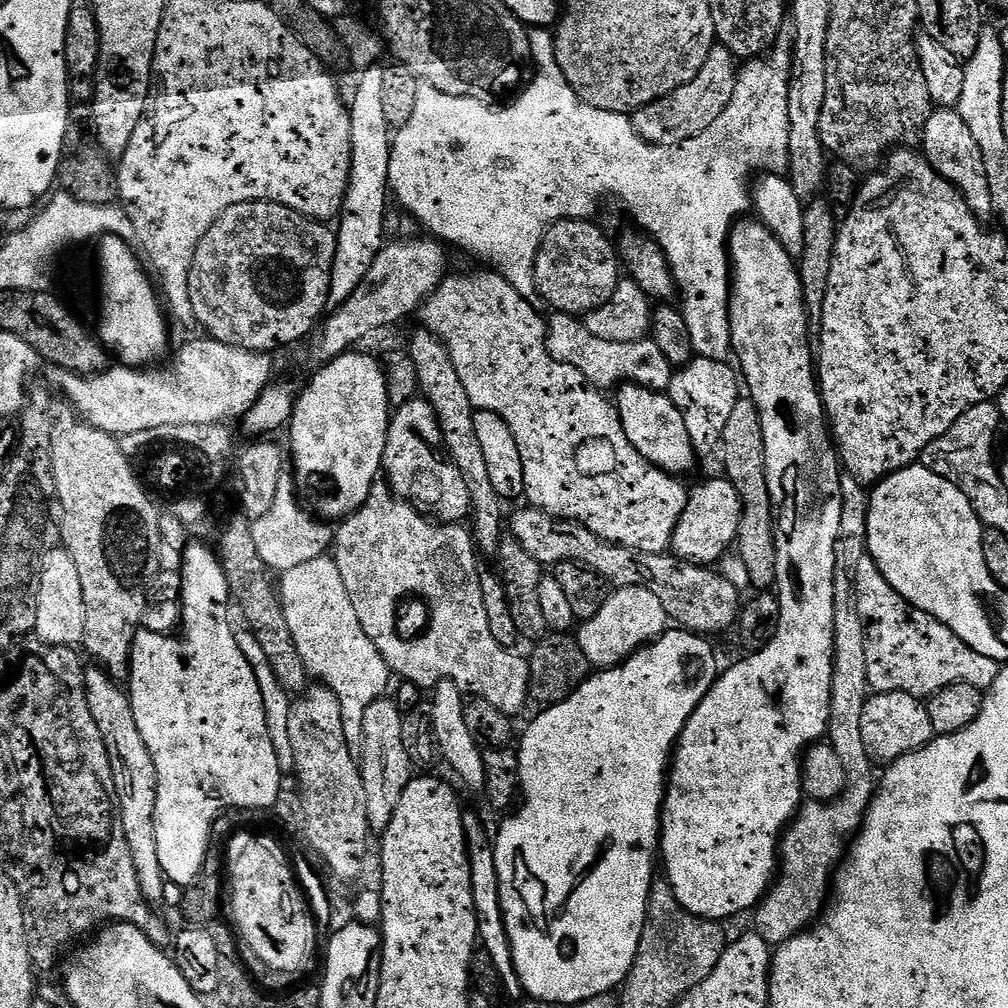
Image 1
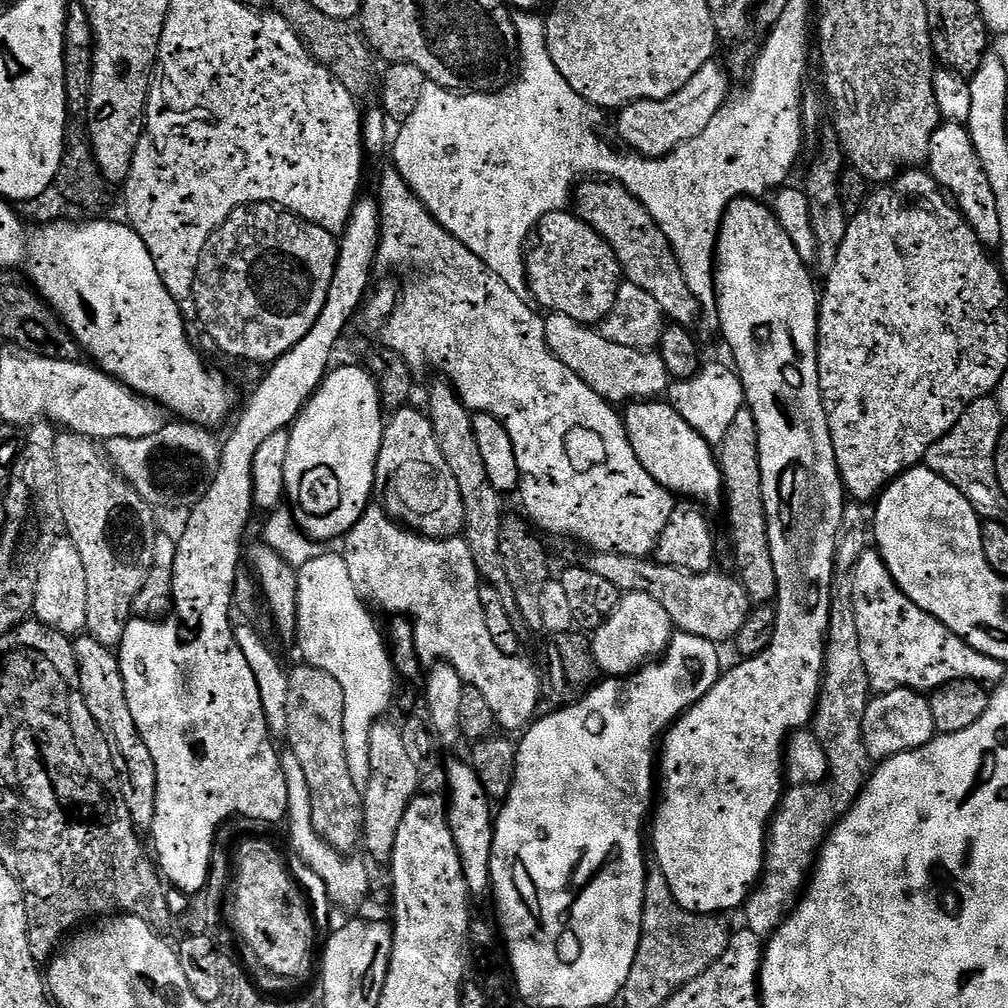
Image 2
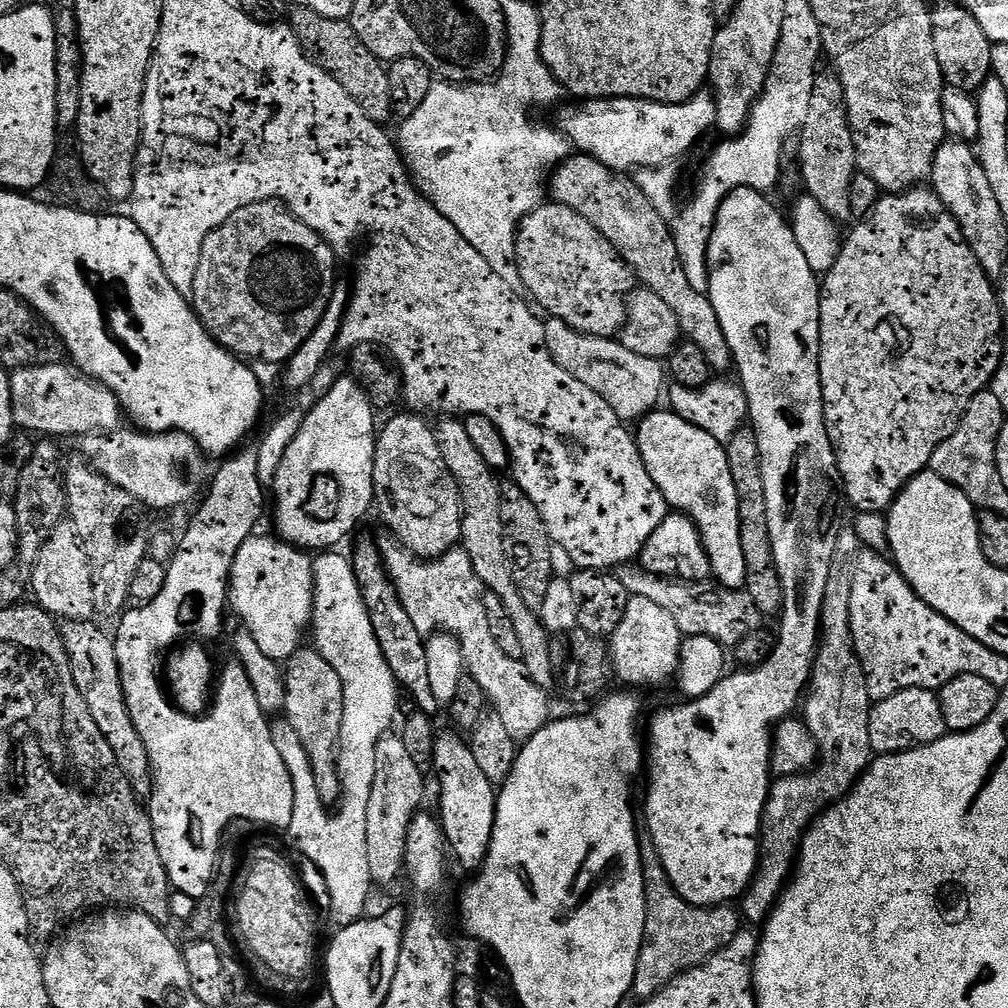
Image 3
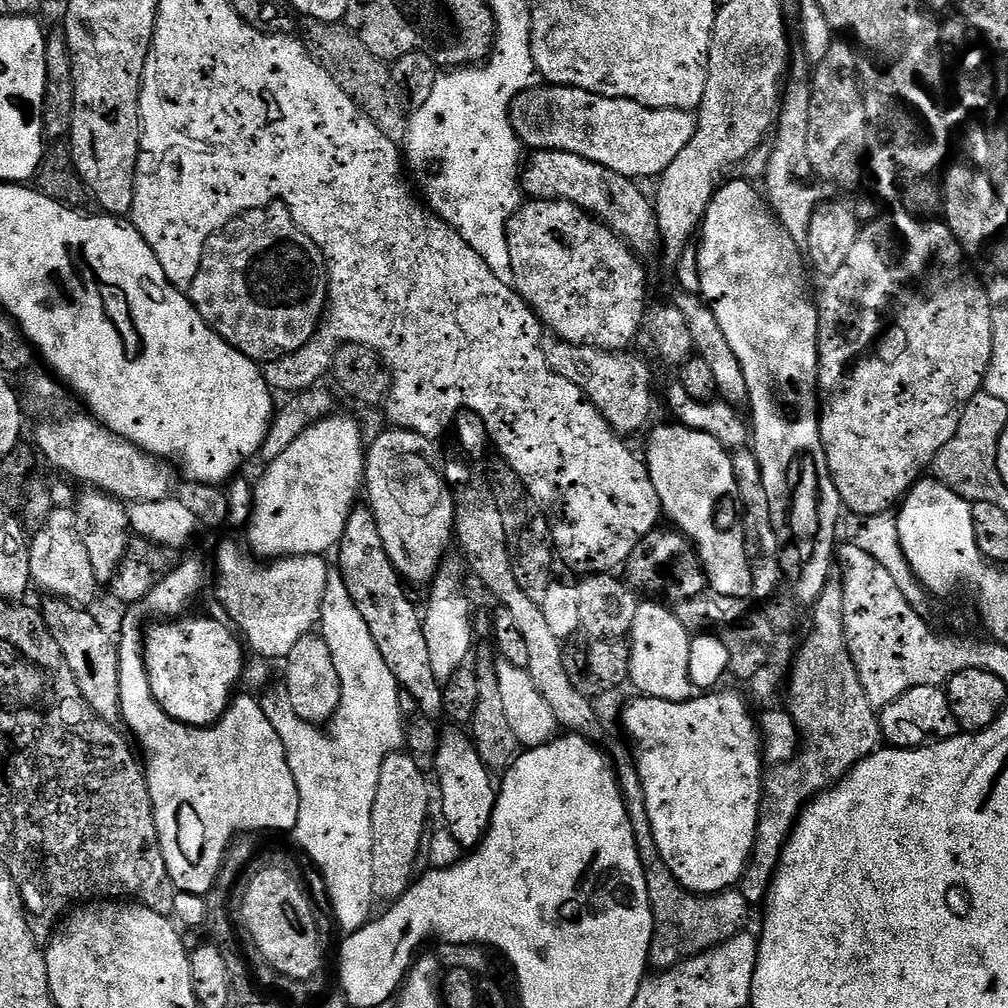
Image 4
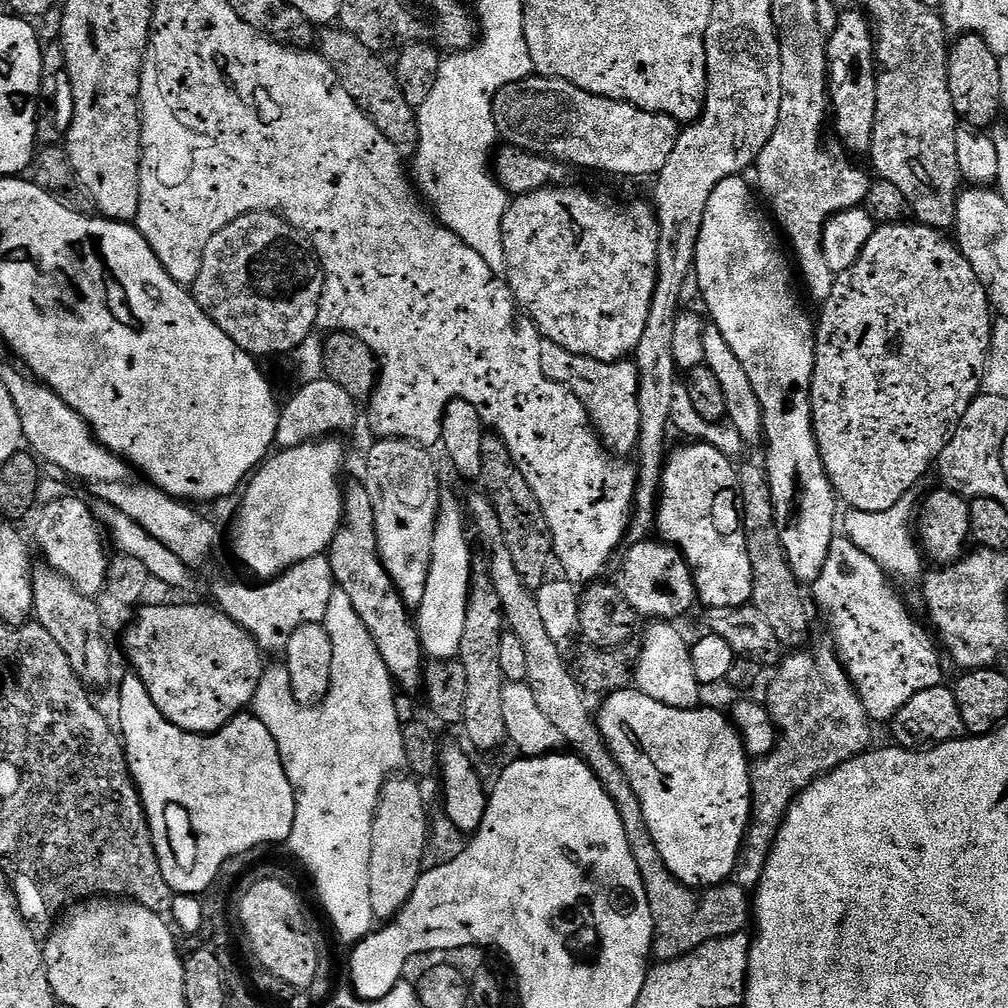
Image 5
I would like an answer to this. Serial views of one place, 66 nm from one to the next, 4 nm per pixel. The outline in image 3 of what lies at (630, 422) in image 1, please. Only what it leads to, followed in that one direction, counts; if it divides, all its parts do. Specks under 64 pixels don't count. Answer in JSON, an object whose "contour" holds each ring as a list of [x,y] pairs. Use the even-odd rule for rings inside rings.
{"contour":[[[660,411],[649,412],[634,428],[636,448],[646,466],[646,474],[650,474],[654,486],[658,486],[669,509],[688,516],[694,522],[694,526],[698,526],[704,549],[710,558],[715,583],[722,588],[743,589],[746,585],[746,554],[742,551],[740,533],[740,499],[738,490],[734,486],[734,474],[730,474],[727,447],[722,443],[719,435],[716,437],[712,433],[715,431],[693,422],[689,417],[688,421],[686,417],[679,416],[676,412]]]}

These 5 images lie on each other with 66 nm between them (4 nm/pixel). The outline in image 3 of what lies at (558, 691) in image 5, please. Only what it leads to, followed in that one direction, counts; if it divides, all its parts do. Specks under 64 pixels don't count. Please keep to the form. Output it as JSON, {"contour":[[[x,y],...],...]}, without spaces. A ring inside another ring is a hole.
{"contour":[[[463,419],[437,420],[440,421],[435,421],[434,431],[438,451],[442,453],[442,462],[446,462],[446,470],[450,470],[460,491],[462,510],[460,544],[464,553],[470,558],[470,566],[474,566],[474,574],[481,584],[487,591],[498,594],[498,598],[502,598],[502,606],[506,606],[506,611],[514,621],[518,643],[522,645],[524,668],[530,674],[530,678],[539,688],[552,690],[552,687],[556,688],[558,684],[558,664],[555,659],[552,661],[553,641],[550,639],[550,633],[544,629],[544,623],[540,621],[539,615],[534,610],[530,610],[522,594],[518,594],[518,586],[514,586],[514,574],[506,558],[506,542],[502,538],[502,510],[500,509],[501,481],[496,481],[497,473],[482,459],[482,454],[475,448]],[[644,830],[639,833],[639,837],[646,894],[646,930],[631,990],[631,995],[636,996],[637,1001],[648,1000],[684,972],[704,964],[715,952],[722,951],[742,931],[742,916],[735,907],[699,908],[683,900],[674,890],[662,866],[662,858],[658,858],[658,850],[650,834]]]}

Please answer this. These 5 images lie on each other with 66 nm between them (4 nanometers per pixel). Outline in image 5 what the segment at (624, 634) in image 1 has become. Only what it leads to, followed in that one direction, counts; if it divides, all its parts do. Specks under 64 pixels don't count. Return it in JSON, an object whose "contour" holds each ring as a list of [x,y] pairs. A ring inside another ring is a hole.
{"contour":[[[652,622],[647,625],[648,633],[643,633],[644,648],[634,671],[634,684],[639,691],[650,698],[675,708],[701,707],[700,688],[702,681],[694,674],[694,662],[689,641],[684,641],[682,633],[672,622]]]}

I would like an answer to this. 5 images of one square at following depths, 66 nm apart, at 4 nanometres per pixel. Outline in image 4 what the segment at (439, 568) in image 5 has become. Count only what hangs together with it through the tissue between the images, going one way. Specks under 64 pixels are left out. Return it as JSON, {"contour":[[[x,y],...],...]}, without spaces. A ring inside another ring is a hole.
{"contour":[[[445,559],[441,564],[435,580],[430,585],[432,593],[428,596],[428,609],[424,608],[422,612],[423,630],[427,649],[430,650],[431,669],[434,670],[434,678],[439,682],[447,682],[459,668],[465,667],[472,648],[470,608],[463,590],[460,589],[461,561],[452,559]]]}

